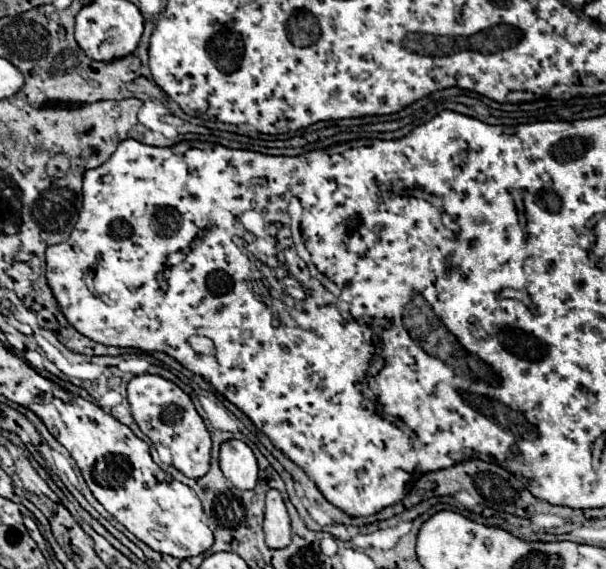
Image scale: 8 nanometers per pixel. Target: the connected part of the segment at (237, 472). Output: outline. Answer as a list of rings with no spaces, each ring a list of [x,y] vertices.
[[[237,439],[225,441],[219,449],[219,465],[223,475],[241,491],[255,487],[257,459],[243,441],[237,441]]]

